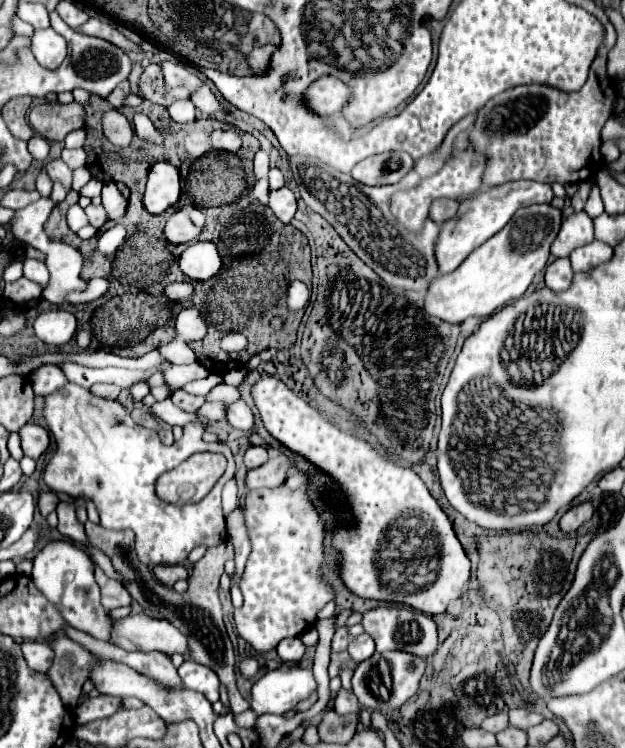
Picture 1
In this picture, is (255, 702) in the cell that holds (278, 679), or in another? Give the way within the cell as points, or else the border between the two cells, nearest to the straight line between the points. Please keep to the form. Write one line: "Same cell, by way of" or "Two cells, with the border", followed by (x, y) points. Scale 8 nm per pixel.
Same cell, by way of (266, 691)

